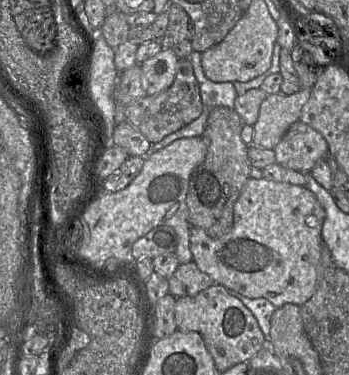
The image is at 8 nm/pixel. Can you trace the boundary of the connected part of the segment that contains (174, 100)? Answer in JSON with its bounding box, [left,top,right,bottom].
[125,58,203,144]

